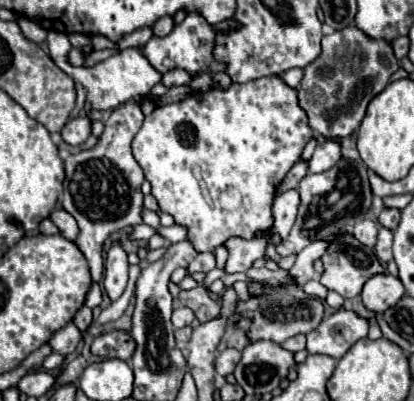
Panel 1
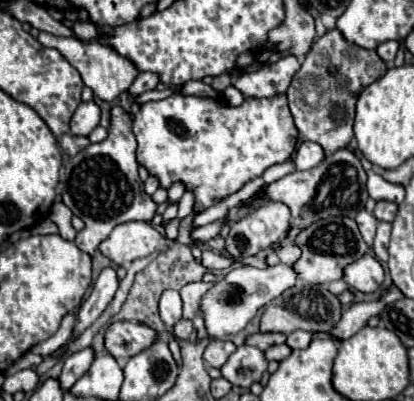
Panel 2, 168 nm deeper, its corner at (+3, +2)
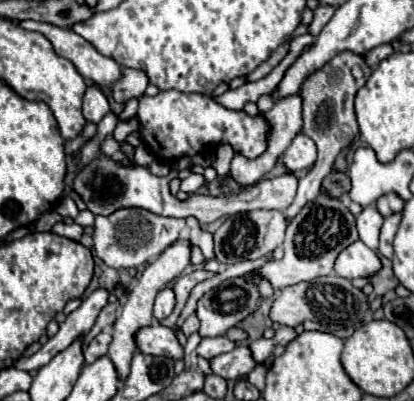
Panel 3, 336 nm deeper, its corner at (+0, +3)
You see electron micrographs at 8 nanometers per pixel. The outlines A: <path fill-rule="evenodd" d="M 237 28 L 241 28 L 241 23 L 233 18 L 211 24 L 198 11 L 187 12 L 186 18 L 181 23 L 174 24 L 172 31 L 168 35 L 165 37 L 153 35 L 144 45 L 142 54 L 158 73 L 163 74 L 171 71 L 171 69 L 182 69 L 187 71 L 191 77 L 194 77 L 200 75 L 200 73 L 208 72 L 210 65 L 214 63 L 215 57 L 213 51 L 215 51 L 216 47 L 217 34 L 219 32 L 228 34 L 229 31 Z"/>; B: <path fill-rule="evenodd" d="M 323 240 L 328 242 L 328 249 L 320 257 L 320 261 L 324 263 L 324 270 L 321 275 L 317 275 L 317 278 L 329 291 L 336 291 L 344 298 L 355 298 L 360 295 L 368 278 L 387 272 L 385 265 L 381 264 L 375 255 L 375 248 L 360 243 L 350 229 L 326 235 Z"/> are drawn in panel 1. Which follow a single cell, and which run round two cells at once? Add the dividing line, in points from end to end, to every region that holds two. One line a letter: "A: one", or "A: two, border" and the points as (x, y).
A: one
B: one

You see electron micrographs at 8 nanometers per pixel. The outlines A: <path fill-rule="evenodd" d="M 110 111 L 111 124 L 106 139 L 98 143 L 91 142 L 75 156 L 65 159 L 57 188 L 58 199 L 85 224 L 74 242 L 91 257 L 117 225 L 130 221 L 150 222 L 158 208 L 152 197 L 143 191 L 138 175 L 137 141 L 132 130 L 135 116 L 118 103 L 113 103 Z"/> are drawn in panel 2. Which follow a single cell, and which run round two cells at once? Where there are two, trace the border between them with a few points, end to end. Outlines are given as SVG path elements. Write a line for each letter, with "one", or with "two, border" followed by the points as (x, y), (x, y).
A: one

